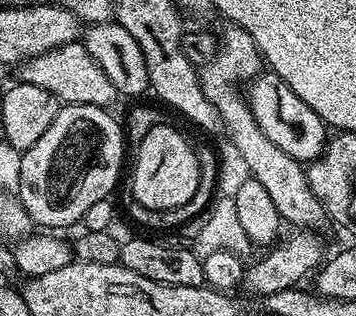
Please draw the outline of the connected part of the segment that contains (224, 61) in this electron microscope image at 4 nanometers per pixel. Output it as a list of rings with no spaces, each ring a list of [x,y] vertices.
[[[227,26],[227,29],[221,32],[216,56],[198,69],[201,90],[205,90],[205,98],[213,102],[222,131],[227,131],[232,146],[239,151],[244,166],[249,170],[249,176],[261,182],[266,193],[273,198],[281,220],[288,225],[291,223],[290,227],[295,230],[319,230],[323,223],[328,223],[329,217],[321,202],[317,202],[317,194],[313,194],[309,186],[306,167],[300,161],[289,158],[285,150],[279,149],[274,142],[269,142],[269,138],[265,138],[261,126],[257,126],[257,118],[253,118],[253,110],[247,105],[243,87],[260,75],[260,72],[261,53],[257,50],[253,38],[249,38],[245,30],[234,26]]]

